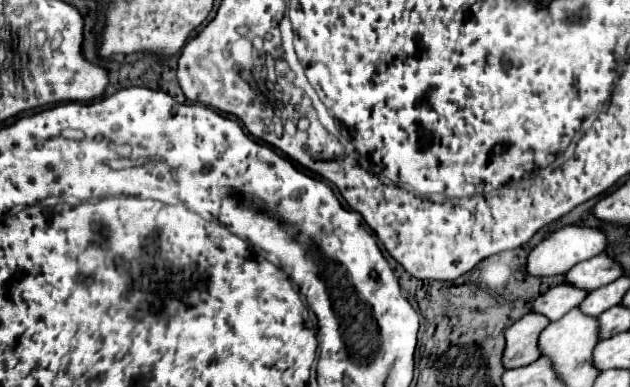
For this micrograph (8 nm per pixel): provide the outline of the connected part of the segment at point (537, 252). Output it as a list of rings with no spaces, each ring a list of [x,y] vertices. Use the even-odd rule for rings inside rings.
[[[563,226],[557,232],[553,232],[549,238],[545,238],[541,244],[537,244],[527,258],[527,272],[533,276],[555,276],[555,274],[567,274],[575,264],[589,260],[607,248],[607,232],[601,228],[589,228],[589,226]]]

